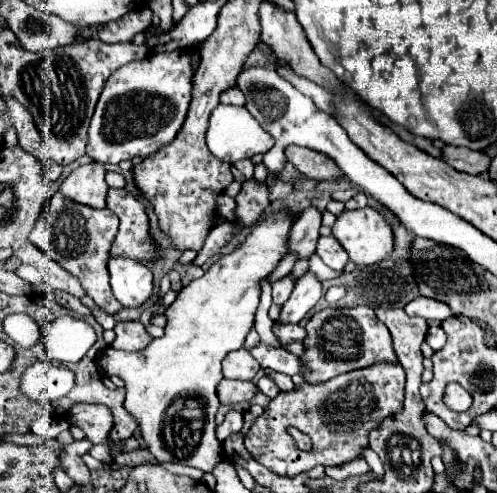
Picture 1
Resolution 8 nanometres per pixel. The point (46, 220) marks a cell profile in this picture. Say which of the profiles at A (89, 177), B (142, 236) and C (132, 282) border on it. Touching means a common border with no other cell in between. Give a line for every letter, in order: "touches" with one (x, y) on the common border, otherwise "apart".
A: touches (80, 203)
B: touches (117, 230)
C: touches (110, 285)

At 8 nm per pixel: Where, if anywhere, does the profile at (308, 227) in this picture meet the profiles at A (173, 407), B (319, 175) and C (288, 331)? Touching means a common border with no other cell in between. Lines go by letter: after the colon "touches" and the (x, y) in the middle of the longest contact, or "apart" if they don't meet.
A: touches (288, 237)
B: apart
C: apart

